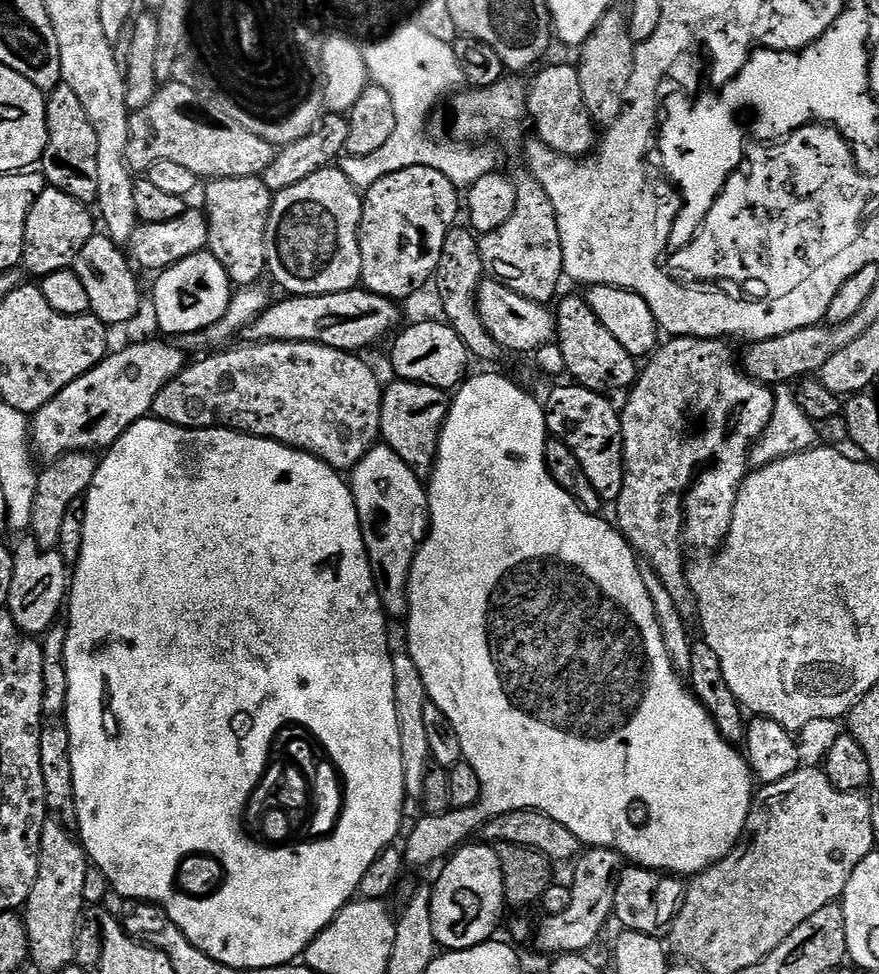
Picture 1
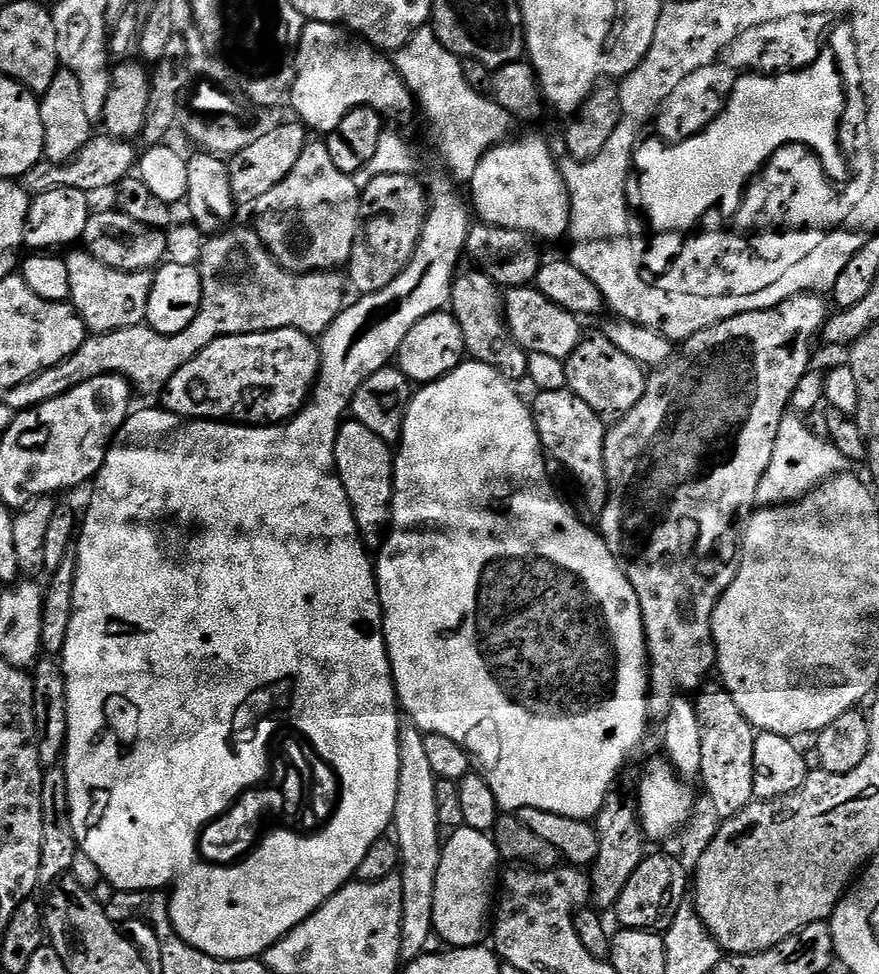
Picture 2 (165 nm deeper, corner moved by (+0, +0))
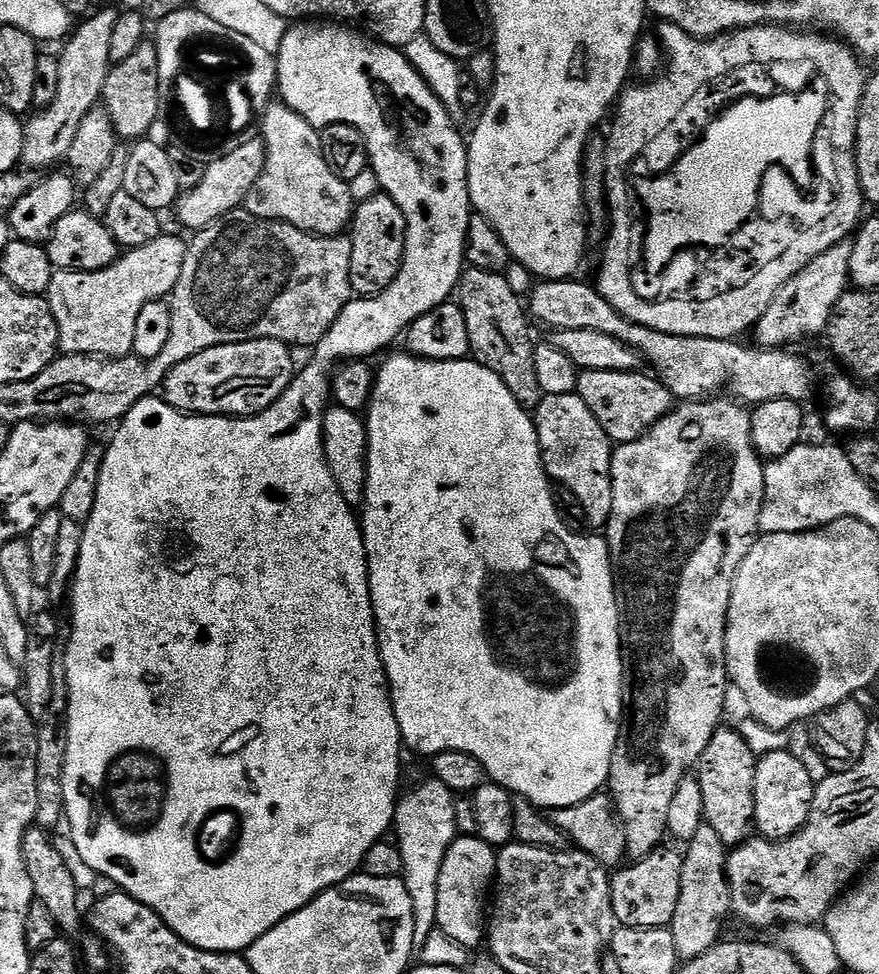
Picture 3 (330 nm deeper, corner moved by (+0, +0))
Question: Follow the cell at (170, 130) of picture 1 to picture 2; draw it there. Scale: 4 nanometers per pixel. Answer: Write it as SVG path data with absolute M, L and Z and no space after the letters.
M107 134L93 135L70 162L65 164L41 162L34 165L22 178L24 189L33 198L59 188L73 188L89 194L100 192L103 188L115 189L120 181L133 175L138 156L137 153L132 153L132 147L134 144L131 140L116 140Z

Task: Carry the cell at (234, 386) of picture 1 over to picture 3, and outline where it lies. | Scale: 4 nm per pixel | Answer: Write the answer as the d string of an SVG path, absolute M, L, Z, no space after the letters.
M251 340L202 350L170 370L162 385L162 398L171 408L198 416L257 416L291 386L298 371L292 352L281 340Z

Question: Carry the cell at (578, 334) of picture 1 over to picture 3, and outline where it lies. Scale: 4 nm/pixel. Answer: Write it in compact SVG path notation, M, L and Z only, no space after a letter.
M583 370L576 377L575 393L586 406L590 406L594 418L602 422L602 430L606 430L613 445L642 438L642 434L649 432L674 407L672 391L655 375L644 370Z

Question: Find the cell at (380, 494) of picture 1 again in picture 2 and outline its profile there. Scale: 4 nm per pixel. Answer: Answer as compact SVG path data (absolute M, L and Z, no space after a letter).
M348 418L341 423L336 435L336 472L340 475L342 486L346 490L346 498L350 498L352 513L360 531L360 539L369 549L379 549L392 519L392 466L394 463L393 449L374 430L366 430L355 418Z

